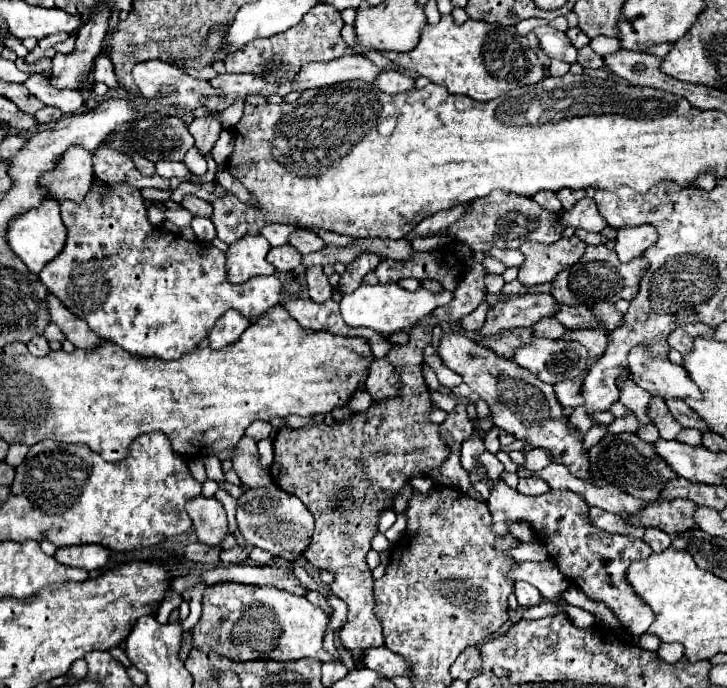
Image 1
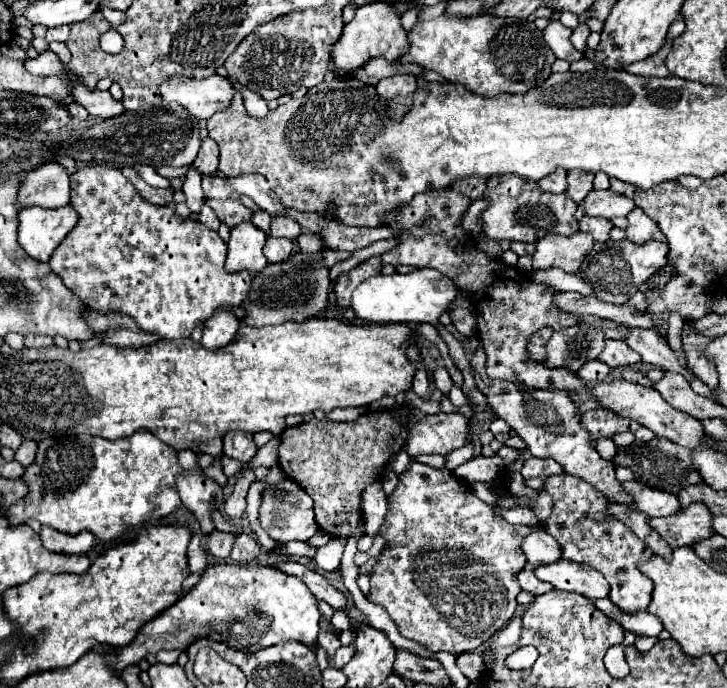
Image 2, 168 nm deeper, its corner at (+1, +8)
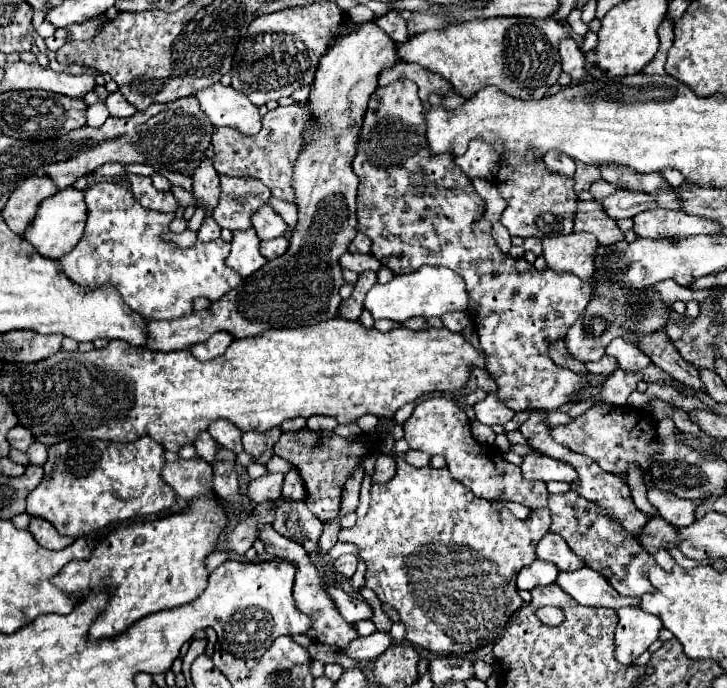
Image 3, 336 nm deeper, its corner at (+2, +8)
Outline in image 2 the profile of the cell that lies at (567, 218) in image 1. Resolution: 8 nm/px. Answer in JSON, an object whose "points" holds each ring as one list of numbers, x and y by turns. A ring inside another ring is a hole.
{"points":[[592,190,582,204,588,216,604,216,608,220,616,216,628,216,636,208,634,200,612,190]]}

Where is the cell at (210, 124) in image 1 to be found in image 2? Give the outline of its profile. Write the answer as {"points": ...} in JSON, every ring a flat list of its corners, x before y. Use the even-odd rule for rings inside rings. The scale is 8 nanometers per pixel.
{"points":[[212,138,202,140,202,148,194,160,194,168,202,176,216,176,216,172,218,172,218,144]]}

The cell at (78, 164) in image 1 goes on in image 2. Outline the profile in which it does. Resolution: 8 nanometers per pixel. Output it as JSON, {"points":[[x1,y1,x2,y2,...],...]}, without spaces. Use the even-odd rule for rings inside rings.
{"points":[[46,164,22,178,22,188,18,188,18,210,28,206,42,206,42,208,58,208,68,204,70,200,70,176,66,174,64,166,60,164]]}

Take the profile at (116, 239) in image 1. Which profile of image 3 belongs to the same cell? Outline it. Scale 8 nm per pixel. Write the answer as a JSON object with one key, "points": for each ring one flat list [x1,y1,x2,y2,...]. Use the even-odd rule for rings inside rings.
{"points":[[97,182,85,188,85,204,87,204,87,224,77,246,59,258,59,264,69,280,83,288,99,288,99,286,115,286,123,296,123,302,137,314,147,320,177,320,193,312,193,300,203,296,211,302,217,302,221,296,231,292,241,284,241,276,225,266,225,256,229,254,229,244,221,238,211,242,197,242,189,248,179,248,173,242,161,238,163,232,169,232,169,224,175,218,173,212,155,212,143,208,133,192,121,184,113,182]]}

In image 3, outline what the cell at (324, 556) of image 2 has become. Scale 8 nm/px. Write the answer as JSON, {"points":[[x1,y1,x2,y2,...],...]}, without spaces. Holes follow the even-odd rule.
{"points":[[404,438,395,441,394,456,397,465,395,478,389,480,387,484,373,484,371,486,371,504,369,504,367,516,361,518,361,520,357,520,357,524,353,528,343,528,339,532,338,541,353,543,359,546,359,556,367,562,367,574,365,574,367,588,371,588,381,602,389,604,391,608,395,608,399,612,401,622,405,624,405,630,407,630,407,636,405,638,411,644,421,646,427,652,435,652,435,654,461,654,461,652,471,652,471,650,483,648,483,646,487,646,489,642,493,642,493,640,497,640,501,636,501,632,505,630,505,624,511,620,511,616,523,604,523,600,517,594,515,576,517,576,517,572,523,566,535,562,535,546,549,532,549,526,551,526,549,510,547,508,541,508,537,512,531,512,531,516,527,520,517,520,515,516,511,516,511,512,501,510,501,508,495,508,493,502,473,496,473,492,469,492,461,482,457,482,457,480,451,478,451,474,449,474,447,468,443,468,443,470,437,470,437,468,431,468,431,466,415,468,415,466,407,464,404,456,409,449,410,447]]}

